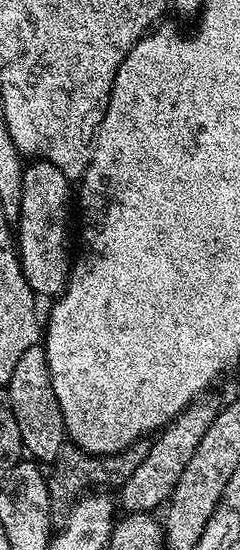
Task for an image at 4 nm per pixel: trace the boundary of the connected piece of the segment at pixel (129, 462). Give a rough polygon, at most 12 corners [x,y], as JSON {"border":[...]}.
{"border":[[150,443],[116,455],[70,445],[49,472],[50,525],[60,532],[87,489],[118,489]]}

